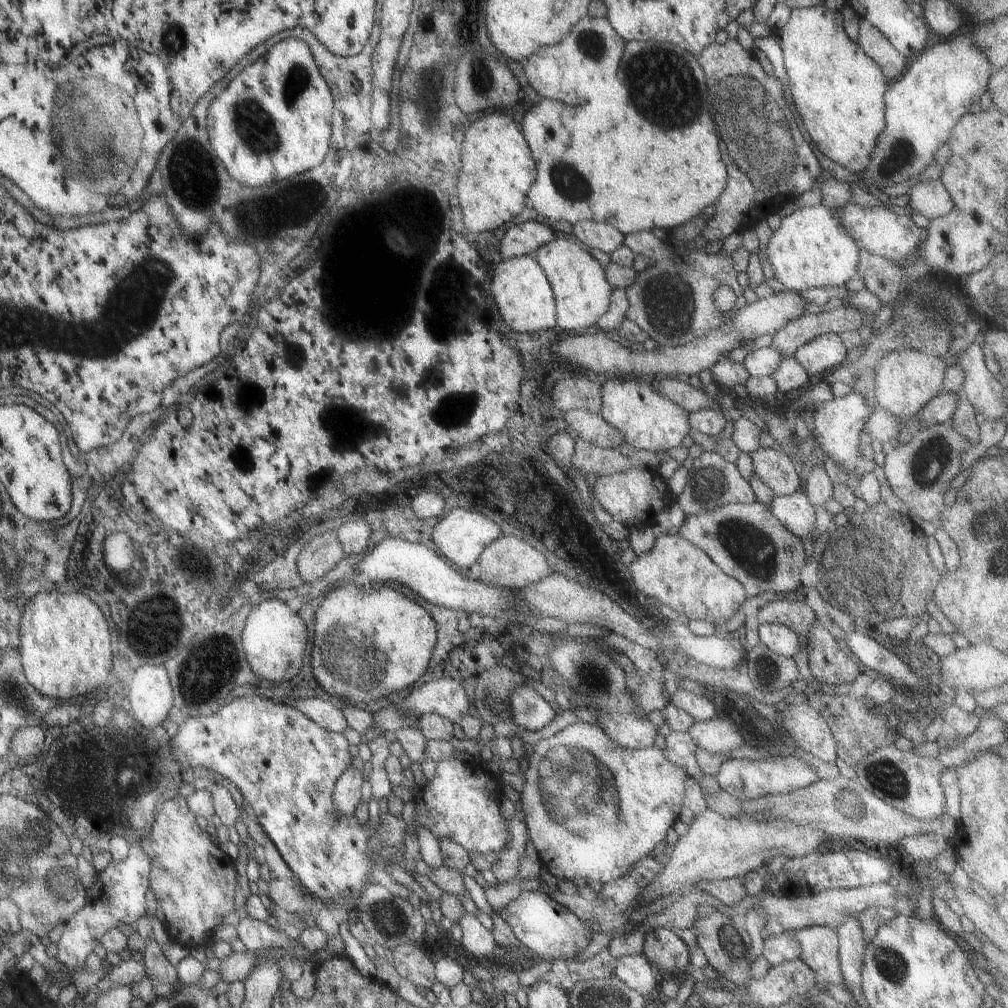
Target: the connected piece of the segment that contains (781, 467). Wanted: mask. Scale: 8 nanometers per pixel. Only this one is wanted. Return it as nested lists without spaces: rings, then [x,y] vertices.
[[[758,446],[749,455],[755,476],[773,495],[789,496],[798,491],[801,476],[795,473],[793,462],[784,452]]]

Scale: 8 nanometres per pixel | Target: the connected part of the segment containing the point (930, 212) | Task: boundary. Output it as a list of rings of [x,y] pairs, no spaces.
[[[939,179],[917,181],[907,191],[907,203],[927,219],[942,217],[953,206],[951,196]]]

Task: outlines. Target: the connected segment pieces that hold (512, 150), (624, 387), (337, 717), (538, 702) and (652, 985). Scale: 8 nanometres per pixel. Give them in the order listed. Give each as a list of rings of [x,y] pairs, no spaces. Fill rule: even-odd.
[[[484,112],[463,134],[457,198],[463,224],[471,232],[495,230],[520,213],[525,193],[536,177],[530,150],[520,126],[502,112]]]
[[[612,377],[600,386],[601,406],[599,416],[613,430],[623,434],[623,440],[635,450],[649,452],[674,449],[681,444],[690,426],[687,420],[688,412],[663,398],[651,388],[651,379],[632,377]]]
[[[300,696],[292,706],[297,712],[307,716],[311,722],[325,730],[342,733],[347,727],[340,710],[331,705],[331,701],[323,701],[315,696]]]
[[[531,687],[513,688],[508,702],[513,723],[524,730],[539,730],[555,718],[551,706]]]
[[[642,953],[616,958],[613,975],[644,998],[651,997],[659,986],[659,975]]]

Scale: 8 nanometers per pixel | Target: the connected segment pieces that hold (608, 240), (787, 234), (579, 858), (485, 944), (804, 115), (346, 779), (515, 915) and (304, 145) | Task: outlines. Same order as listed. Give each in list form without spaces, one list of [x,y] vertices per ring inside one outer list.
[[[591,220],[577,221],[572,224],[573,236],[587,248],[611,254],[622,245],[622,234],[611,225]]]
[[[814,205],[801,207],[780,220],[779,227],[770,234],[765,254],[770,262],[773,278],[784,290],[799,292],[808,288],[833,288],[856,277],[859,248],[841,226],[835,209]]]
[[[581,720],[532,745],[520,792],[527,836],[543,868],[556,880],[595,880],[605,884],[623,876],[664,839],[682,805],[683,782],[688,774],[671,764],[656,747],[624,749],[595,725]]]
[[[463,911],[457,920],[457,926],[461,929],[458,944],[468,955],[486,959],[491,956],[497,942],[491,932],[479,923],[476,916]]]
[[[824,5],[793,8],[789,20],[774,32],[781,48],[791,100],[809,138],[823,156],[858,175],[867,166],[875,140],[883,130],[883,93],[888,86],[879,66],[845,34],[842,20],[840,11],[829,10]]]
[[[351,764],[336,778],[331,793],[331,806],[341,816],[353,816],[361,794],[362,771]]]
[[[538,890],[519,892],[517,898],[496,913],[509,926],[519,944],[531,950],[539,961],[571,960],[585,949],[591,936],[591,932],[572,912]]]
[[[283,40],[243,68],[211,100],[207,108],[207,138],[231,180],[249,188],[263,186],[269,180],[295,176],[321,164],[329,144],[332,112],[331,92],[323,77],[317,74],[307,46],[299,40]]]

